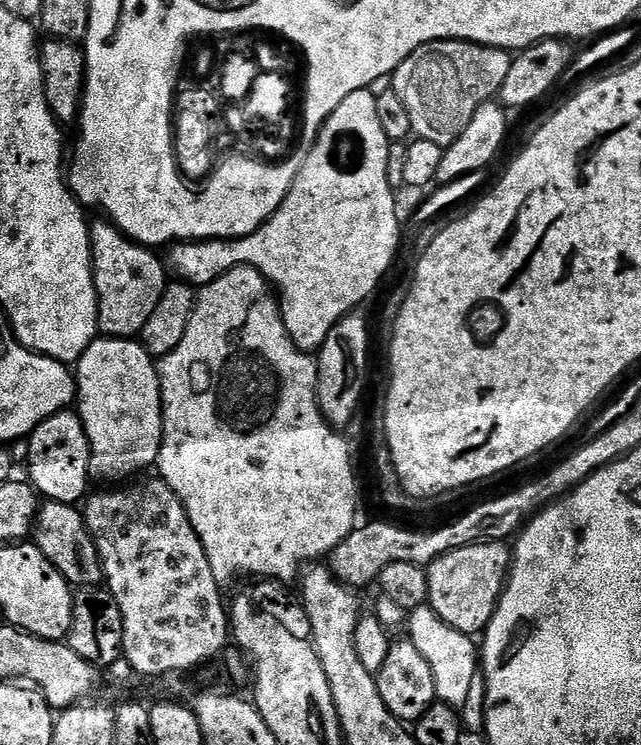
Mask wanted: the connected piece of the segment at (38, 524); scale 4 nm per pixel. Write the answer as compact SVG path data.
M44 500L36 513L34 543L69 585L83 590L97 587L104 580L104 567L94 546L94 538L86 526L83 511L77 505Z

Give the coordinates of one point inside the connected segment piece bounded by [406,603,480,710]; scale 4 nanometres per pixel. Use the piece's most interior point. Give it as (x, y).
(453, 657)

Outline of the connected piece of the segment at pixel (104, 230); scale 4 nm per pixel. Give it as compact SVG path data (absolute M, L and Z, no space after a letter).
M107 219L92 220L92 277L96 287L96 323L99 331L108 338L139 337L146 318L150 318L158 298L162 298L170 277L164 273L164 264L153 249L129 240L115 224Z

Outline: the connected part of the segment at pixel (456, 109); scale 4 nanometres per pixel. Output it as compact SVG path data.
M435 40L418 46L410 58L396 67L392 76L392 91L398 94L398 98L402 98L402 103L410 114L413 133L419 139L434 142L442 149L449 148L464 133L466 126L470 126L474 110L489 103L499 93L502 82L506 82L506 74L510 74L513 59L513 53L502 48L471 44L465 40Z

